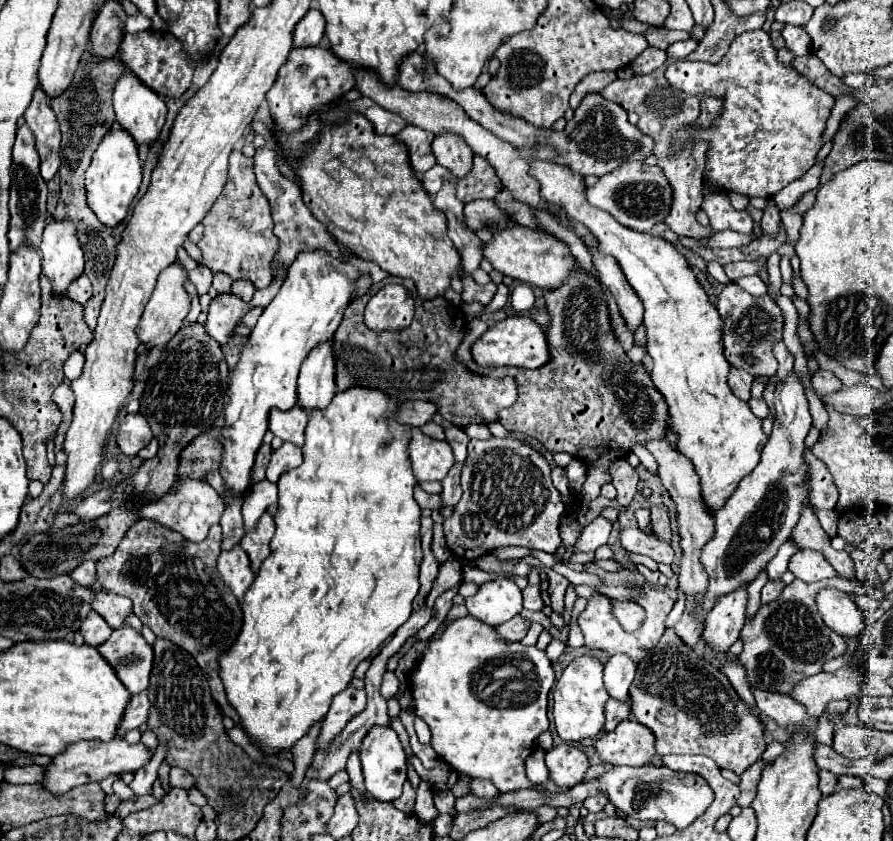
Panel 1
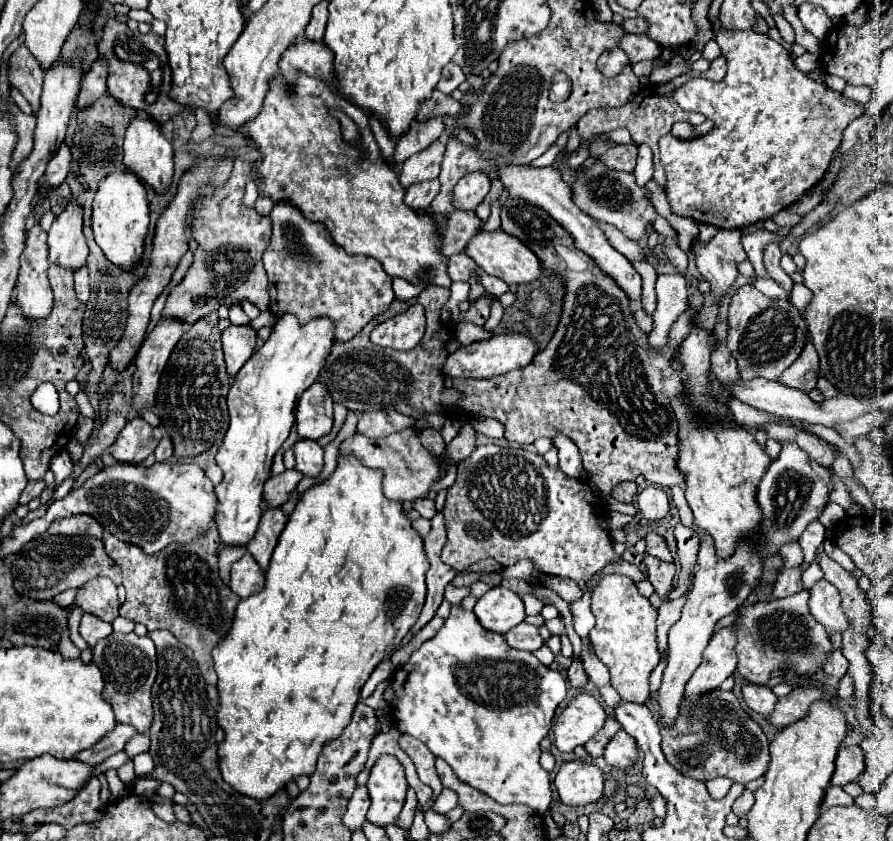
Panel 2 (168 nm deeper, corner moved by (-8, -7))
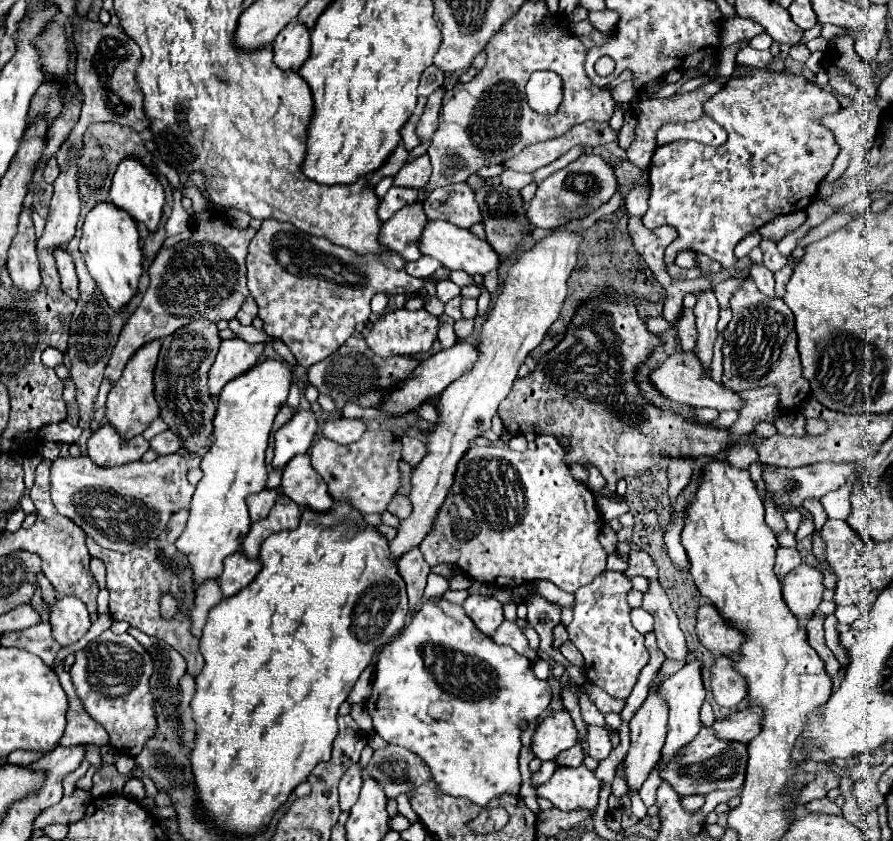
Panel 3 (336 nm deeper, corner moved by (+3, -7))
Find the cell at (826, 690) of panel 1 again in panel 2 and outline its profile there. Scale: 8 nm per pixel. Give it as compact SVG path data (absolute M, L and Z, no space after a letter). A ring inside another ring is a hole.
M796 687L796 689L792 689L792 693L778 699L770 721L774 725L782 725L782 727L792 725L792 723L804 719L808 715L812 703L820 701L822 695L824 695L822 687L812 687L812 689L810 687Z

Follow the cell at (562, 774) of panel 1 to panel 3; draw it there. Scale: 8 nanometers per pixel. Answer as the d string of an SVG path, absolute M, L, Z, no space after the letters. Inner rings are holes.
M559 767L553 777L537 787L537 795L549 799L561 811L595 811L599 801L599 779L587 767Z

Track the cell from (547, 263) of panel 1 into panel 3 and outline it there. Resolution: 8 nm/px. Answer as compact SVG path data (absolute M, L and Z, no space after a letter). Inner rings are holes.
M427 221L427 225L423 227L423 233L419 237L419 251L425 257L433 257L433 259L441 261L443 267L449 271L461 269L469 275L485 275L487 271L497 269L501 265L499 255L491 249L491 245L487 241L481 241L471 231L451 227L449 223L443 223L443 221Z

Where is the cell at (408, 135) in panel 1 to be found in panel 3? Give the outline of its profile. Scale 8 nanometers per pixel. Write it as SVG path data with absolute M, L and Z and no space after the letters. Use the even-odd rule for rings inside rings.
M425 153L425 155L421 155L421 157L413 159L411 163L403 165L401 171L395 175L393 185L419 189L419 187L427 185L429 177L431 177L431 161L429 161L429 155Z

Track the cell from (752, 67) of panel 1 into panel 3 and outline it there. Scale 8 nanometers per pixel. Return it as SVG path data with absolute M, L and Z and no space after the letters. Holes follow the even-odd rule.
M757 69L753 75L747 75L747 77L741 77L741 79L731 79L723 85L723 89L719 93L715 93L707 103L705 103L705 113L717 121L725 131L727 131L727 141L721 145L721 147L705 147L701 143L695 143L695 141L675 141L675 143L669 143L669 145L661 145L655 149L653 153L653 159L651 159L651 165L649 165L649 187L651 187L651 197L649 197L649 209L647 213L643 215L643 225L647 229L657 229L661 225L671 225L677 229L677 239L665 249L665 263L671 265L677 257L677 253L681 251L695 251L695 253L703 253L715 261L719 261L725 269L733 267L737 263L735 255L733 255L733 249L735 245L747 237L749 233L757 231L759 227L763 227L765 223L769 223L771 219L779 217L779 215L787 215L787 213L795 213L795 211L803 211L811 205L811 201L815 199L817 191L819 191L819 183L825 179L825 175L831 171L833 167L833 161L839 153L839 147L835 143L835 137L831 131L827 131L825 127L817 125L817 119L821 119L823 115L829 115L829 113L837 113L841 109L837 97L815 85L815 83L809 83L805 77L801 75L785 75L785 73L769 73L769 71L763 71L763 69Z

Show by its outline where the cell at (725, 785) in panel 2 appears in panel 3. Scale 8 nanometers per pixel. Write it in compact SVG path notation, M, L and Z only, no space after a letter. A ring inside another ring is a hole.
M693 795L693 797L683 797L681 799L681 805L683 805L683 809L685 811L689 811L689 813L693 813L693 811L697 811L697 809L701 809L703 807L703 803L705 803L705 797L703 795Z

